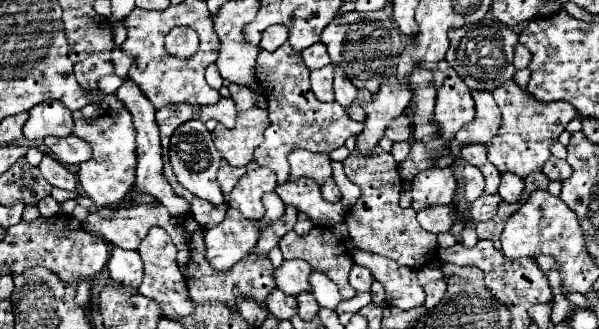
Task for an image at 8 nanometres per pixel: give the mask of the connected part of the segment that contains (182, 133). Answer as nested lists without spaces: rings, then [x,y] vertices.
[[[201,120],[185,122],[175,128],[175,132],[171,136],[171,144],[169,144],[169,160],[171,160],[177,180],[189,192],[193,192],[201,200],[211,202],[213,206],[225,204],[225,194],[221,192],[221,188],[217,184],[217,170],[221,164],[221,154],[215,150],[211,132],[205,128],[205,124]]]

